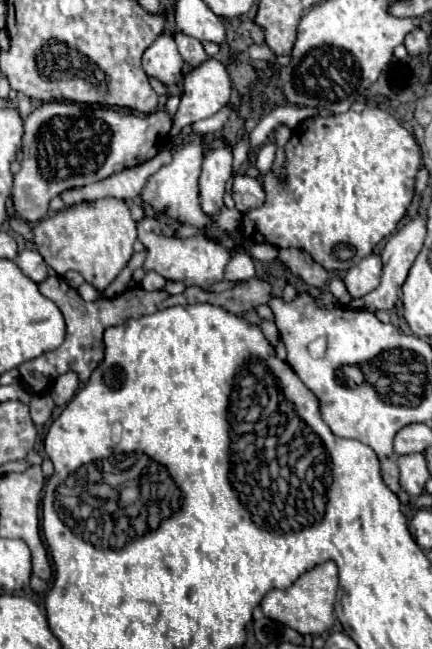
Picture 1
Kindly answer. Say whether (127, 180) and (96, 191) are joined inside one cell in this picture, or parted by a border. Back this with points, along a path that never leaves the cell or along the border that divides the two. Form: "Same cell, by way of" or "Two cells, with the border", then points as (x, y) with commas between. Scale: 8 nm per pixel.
Same cell, by way of (114, 180)

